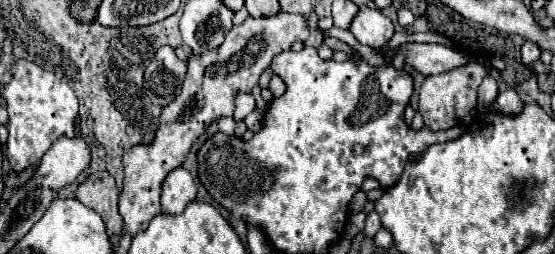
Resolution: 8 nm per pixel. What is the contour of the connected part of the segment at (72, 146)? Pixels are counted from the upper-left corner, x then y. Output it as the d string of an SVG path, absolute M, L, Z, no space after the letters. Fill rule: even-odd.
M59 137L41 159L33 175L33 183L59 191L61 187L73 183L79 173L89 167L89 163L91 149L83 137Z

